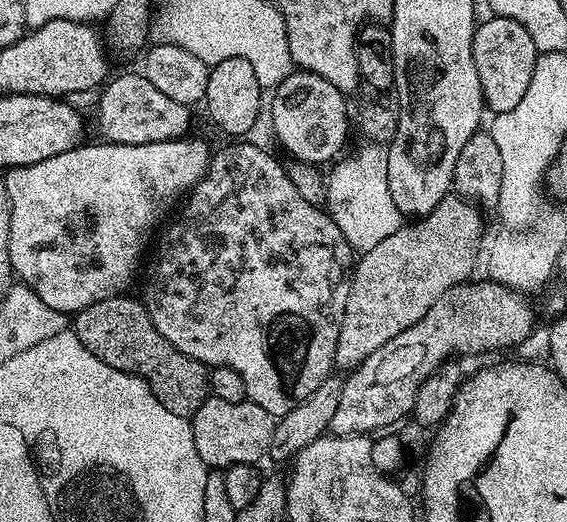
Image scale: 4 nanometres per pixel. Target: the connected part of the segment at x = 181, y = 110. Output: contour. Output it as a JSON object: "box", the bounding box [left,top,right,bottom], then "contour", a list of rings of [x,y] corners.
{"box":[98,71,191,145],"contour":[[[130,71],[127,75],[116,75],[101,88],[102,96],[98,99],[98,131],[105,142],[152,145],[156,141],[181,139],[189,132],[186,130],[190,127],[191,108],[187,104],[172,101],[172,97],[160,93],[145,73],[137,75]]]}

